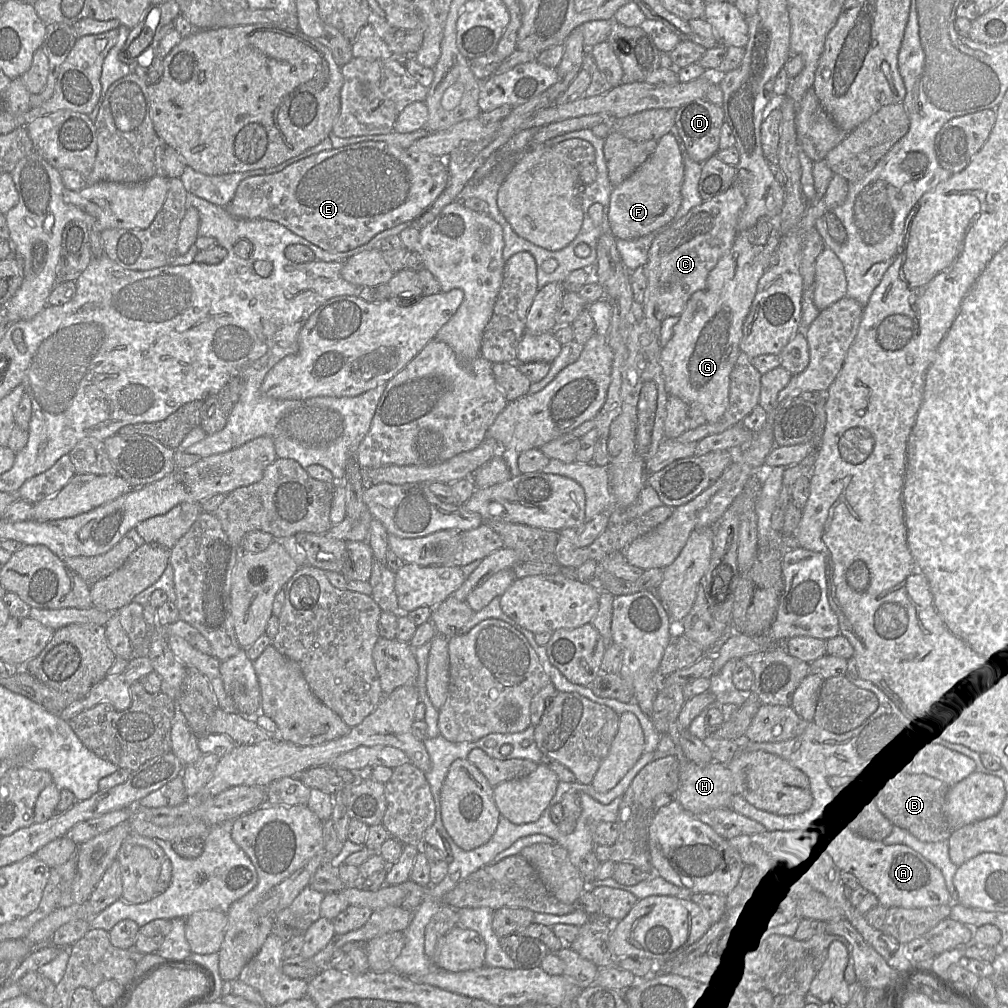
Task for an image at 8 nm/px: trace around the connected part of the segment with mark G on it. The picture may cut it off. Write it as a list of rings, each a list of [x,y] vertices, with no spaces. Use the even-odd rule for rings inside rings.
[[[780,215],[764,216],[755,226],[738,233],[731,249],[710,271],[704,288],[691,295],[673,328],[670,341],[660,352],[660,365],[668,395],[678,397],[688,405],[698,404],[707,423],[718,422],[728,407],[730,374],[741,353],[739,344],[743,323],[755,297],[758,282],[772,264],[782,237]]]

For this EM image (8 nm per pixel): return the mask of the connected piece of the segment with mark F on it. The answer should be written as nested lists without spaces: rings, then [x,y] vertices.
[[[670,132],[657,141],[657,147],[648,159],[628,178],[612,189],[609,204],[609,223],[617,239],[634,240],[645,236],[668,223],[681,205],[681,187],[684,179],[684,163],[676,138]]]

